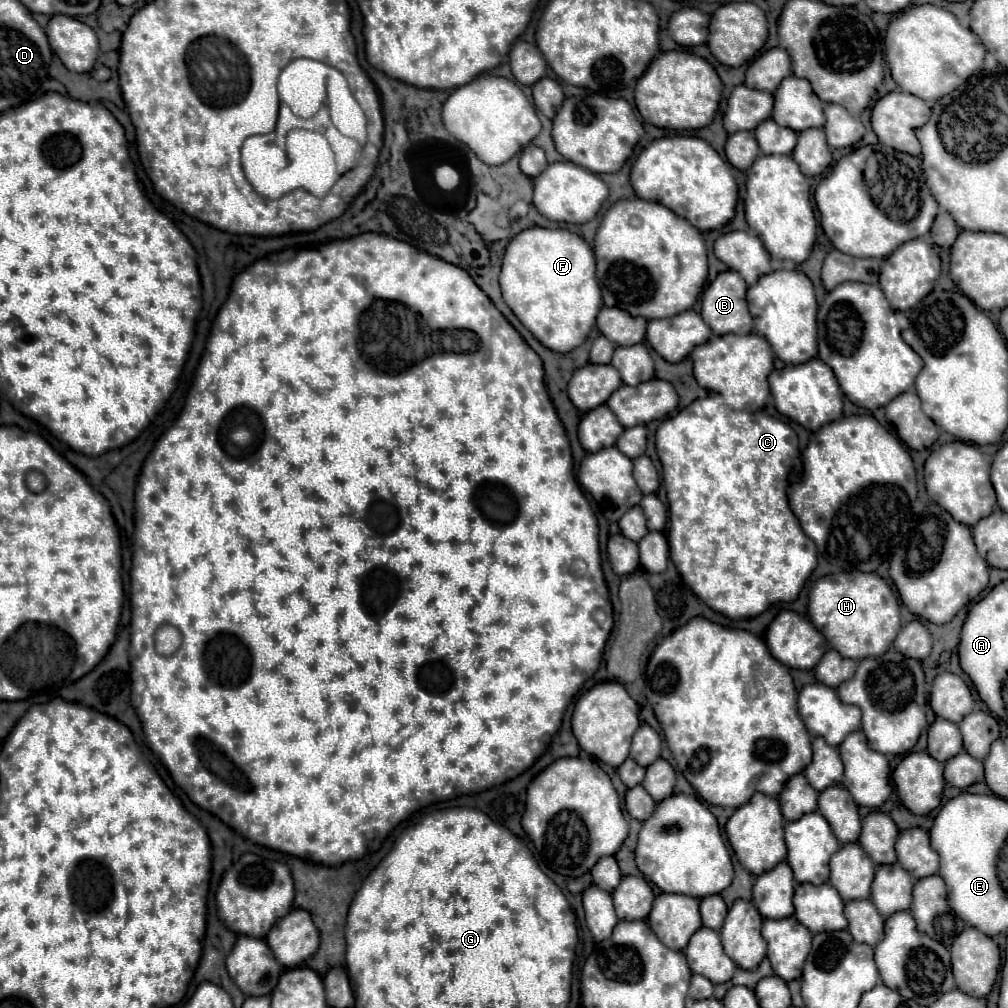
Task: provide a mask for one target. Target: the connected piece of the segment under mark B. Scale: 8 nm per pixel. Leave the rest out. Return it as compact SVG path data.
M736 271L720 273L702 295L702 319L716 335L752 331L752 317L746 305L748 285Z

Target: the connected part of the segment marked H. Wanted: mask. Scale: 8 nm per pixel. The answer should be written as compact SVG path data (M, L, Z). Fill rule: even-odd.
M862 571L841 572L818 579L808 597L808 619L822 631L830 647L850 659L882 655L900 631L900 605L882 577Z

